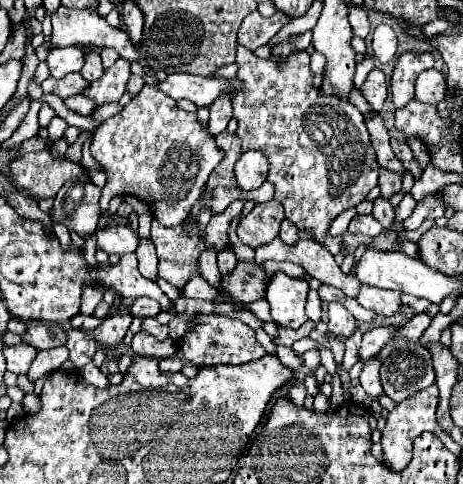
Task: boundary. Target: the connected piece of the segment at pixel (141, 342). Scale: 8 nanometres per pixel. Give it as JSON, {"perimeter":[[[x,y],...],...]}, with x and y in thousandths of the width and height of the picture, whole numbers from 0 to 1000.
{"perimeter":[[[300,684],[300,688],[292,688],[292,696],[287,696],[283,721],[287,721],[296,733],[352,742],[352,738],[369,738],[369,733],[378,733],[382,713],[378,713],[374,700],[343,705],[343,700],[335,700],[330,692],[322,692],[322,688],[313,688],[313,684]]]}

